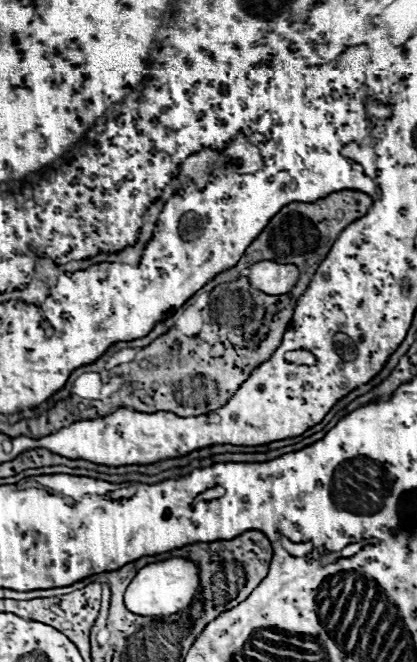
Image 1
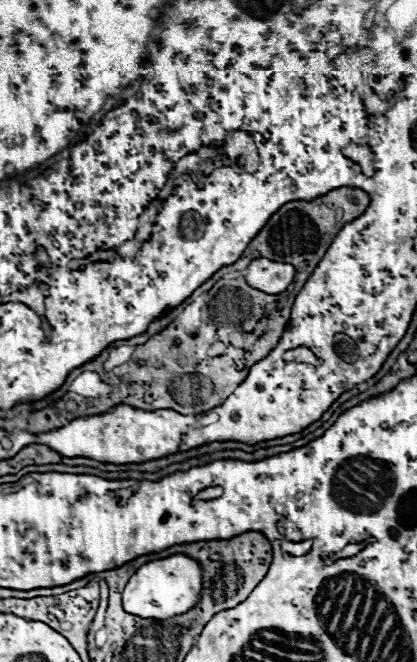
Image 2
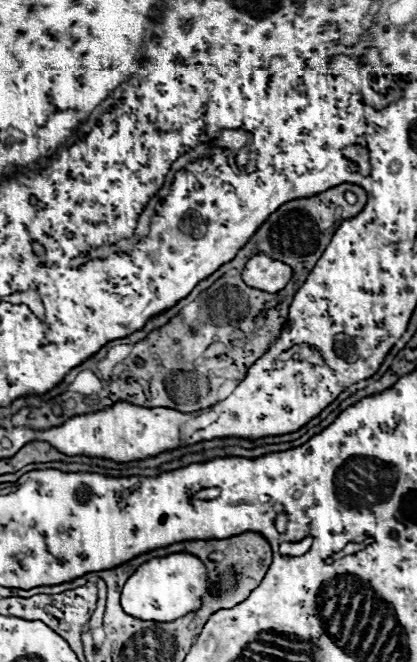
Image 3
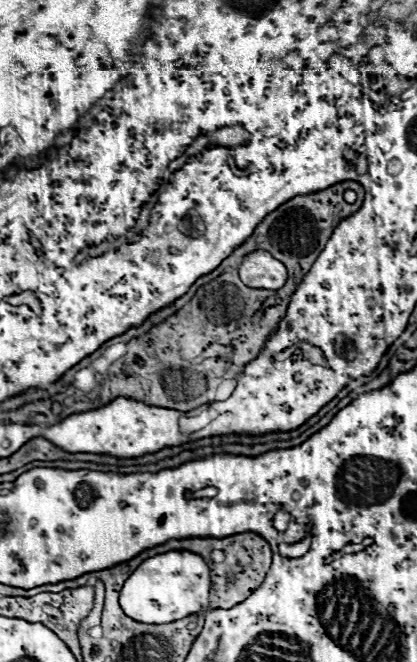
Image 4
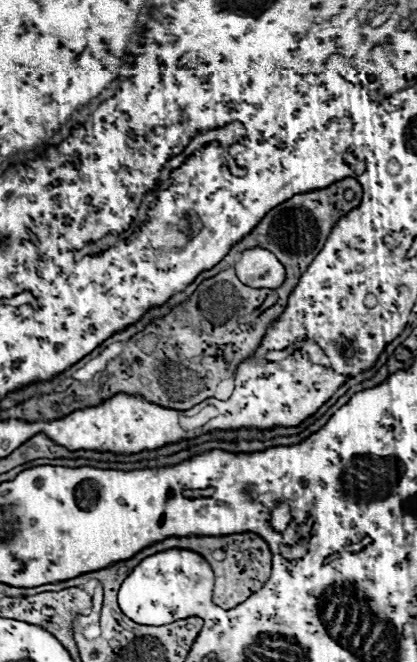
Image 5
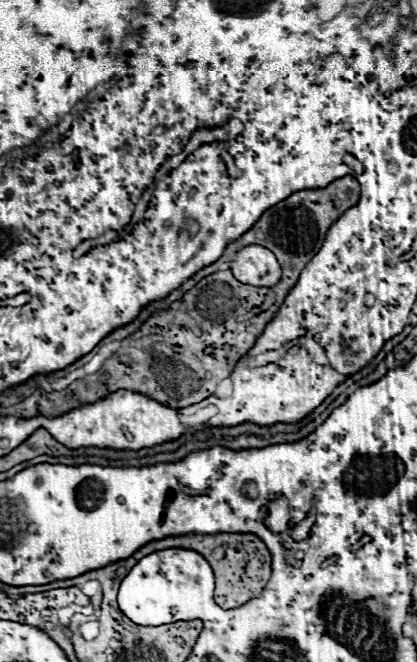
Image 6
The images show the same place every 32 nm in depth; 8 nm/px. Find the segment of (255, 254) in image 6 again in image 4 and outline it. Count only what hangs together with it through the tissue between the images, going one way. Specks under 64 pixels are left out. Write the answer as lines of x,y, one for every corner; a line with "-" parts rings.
256,250
248,254
240,266
240,278
250,288
262,288
262,290
280,290
288,280
288,268
272,258
264,250

